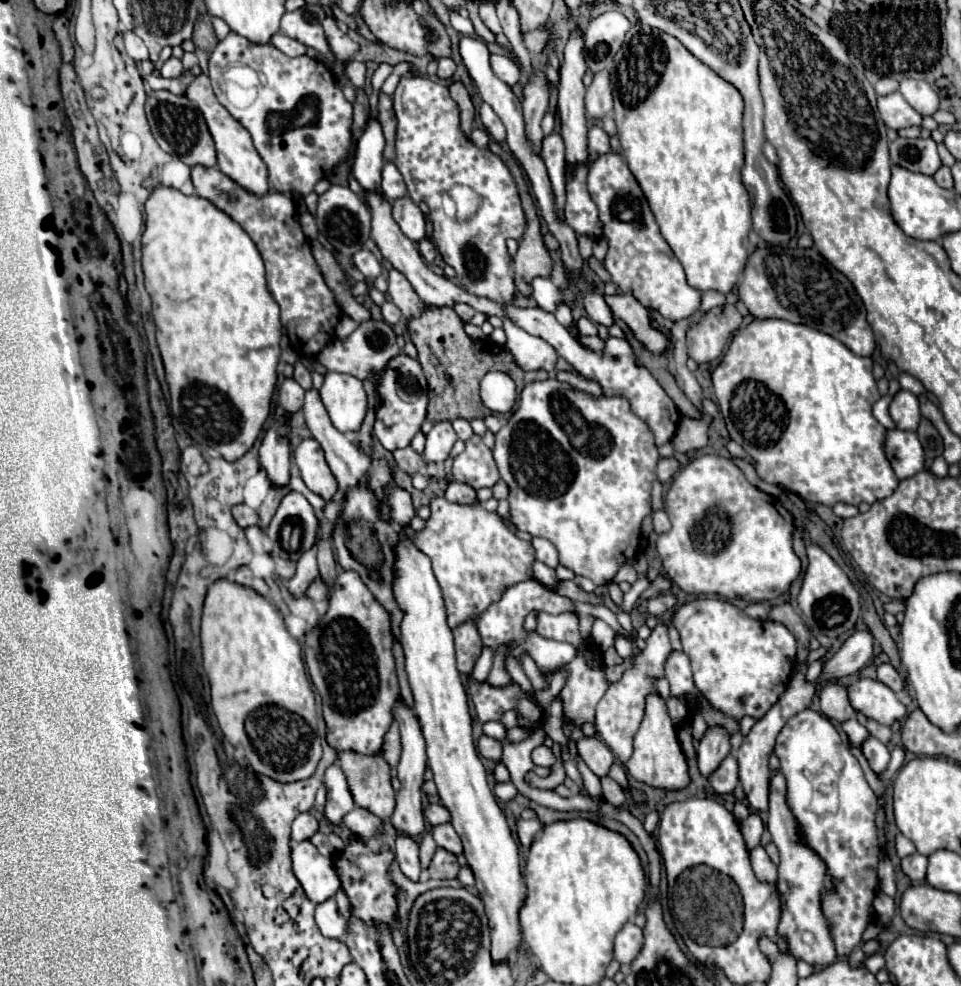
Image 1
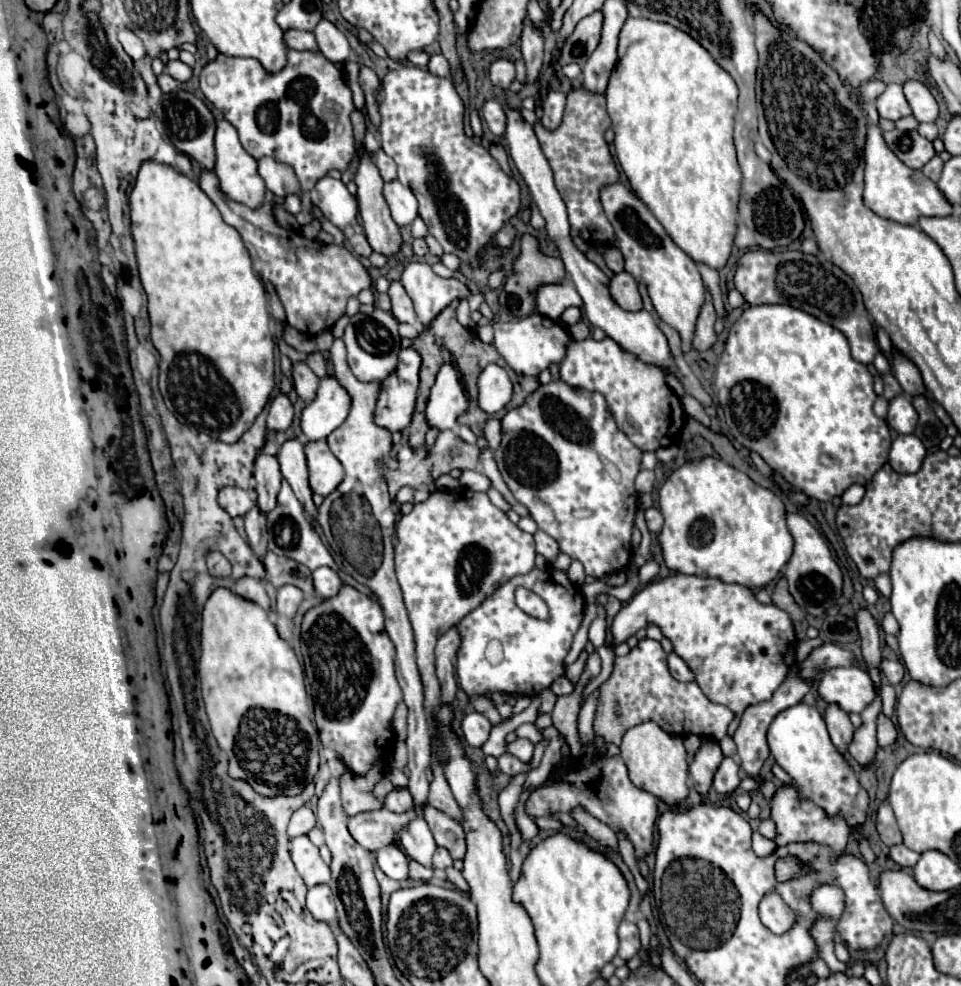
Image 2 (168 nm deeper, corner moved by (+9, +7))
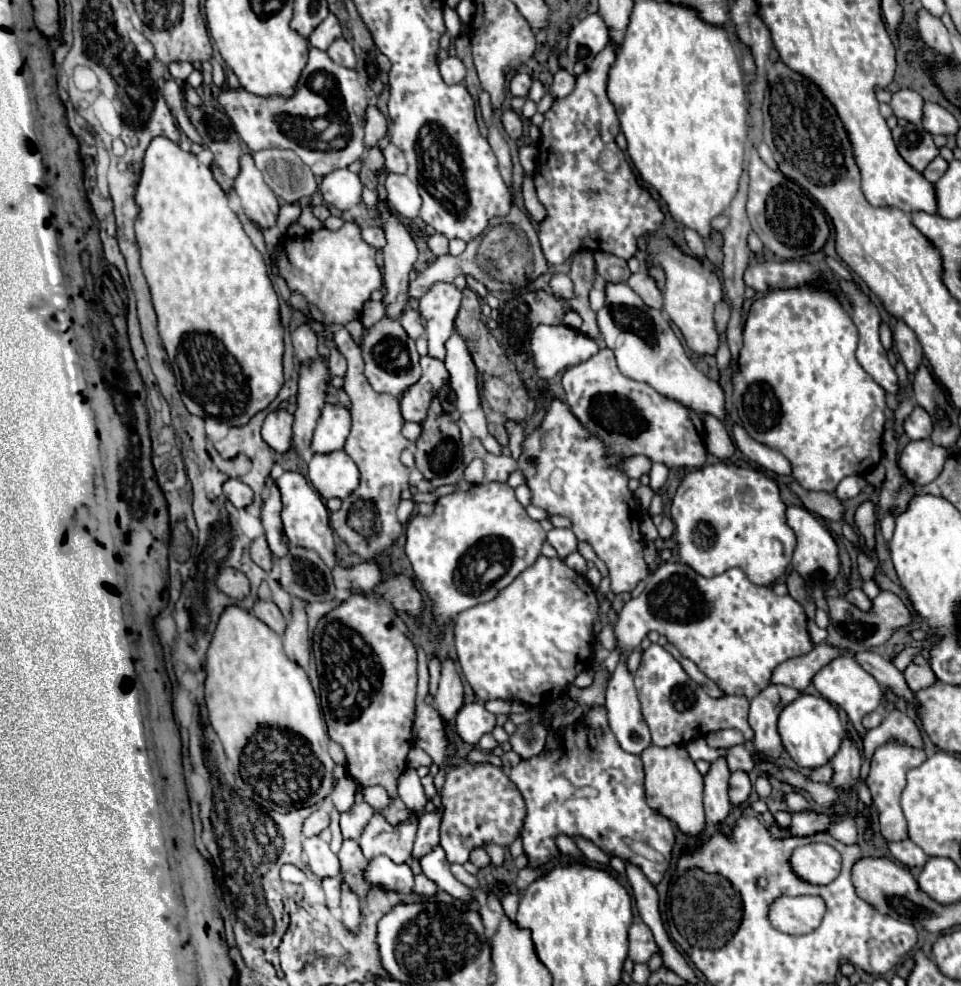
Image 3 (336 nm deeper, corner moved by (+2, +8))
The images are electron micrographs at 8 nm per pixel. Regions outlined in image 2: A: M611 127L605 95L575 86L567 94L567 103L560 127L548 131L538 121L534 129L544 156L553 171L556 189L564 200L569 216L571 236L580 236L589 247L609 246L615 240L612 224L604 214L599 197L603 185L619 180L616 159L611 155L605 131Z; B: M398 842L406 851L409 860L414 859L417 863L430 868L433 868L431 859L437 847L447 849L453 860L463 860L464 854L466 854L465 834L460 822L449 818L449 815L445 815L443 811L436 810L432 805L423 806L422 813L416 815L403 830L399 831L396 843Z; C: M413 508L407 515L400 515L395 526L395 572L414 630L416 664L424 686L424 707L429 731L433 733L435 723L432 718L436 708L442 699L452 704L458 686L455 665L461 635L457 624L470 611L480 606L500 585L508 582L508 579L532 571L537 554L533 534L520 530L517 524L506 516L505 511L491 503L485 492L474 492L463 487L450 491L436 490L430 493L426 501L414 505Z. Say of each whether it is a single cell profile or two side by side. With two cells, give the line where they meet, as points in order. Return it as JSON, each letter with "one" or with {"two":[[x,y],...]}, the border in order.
{"A":"one","B":{"two":[[422,813],[429,830],[437,846]]},"C":{"two":[[456,626],[450,626],[445,630],[436,639],[434,646],[434,672],[442,698]]}}

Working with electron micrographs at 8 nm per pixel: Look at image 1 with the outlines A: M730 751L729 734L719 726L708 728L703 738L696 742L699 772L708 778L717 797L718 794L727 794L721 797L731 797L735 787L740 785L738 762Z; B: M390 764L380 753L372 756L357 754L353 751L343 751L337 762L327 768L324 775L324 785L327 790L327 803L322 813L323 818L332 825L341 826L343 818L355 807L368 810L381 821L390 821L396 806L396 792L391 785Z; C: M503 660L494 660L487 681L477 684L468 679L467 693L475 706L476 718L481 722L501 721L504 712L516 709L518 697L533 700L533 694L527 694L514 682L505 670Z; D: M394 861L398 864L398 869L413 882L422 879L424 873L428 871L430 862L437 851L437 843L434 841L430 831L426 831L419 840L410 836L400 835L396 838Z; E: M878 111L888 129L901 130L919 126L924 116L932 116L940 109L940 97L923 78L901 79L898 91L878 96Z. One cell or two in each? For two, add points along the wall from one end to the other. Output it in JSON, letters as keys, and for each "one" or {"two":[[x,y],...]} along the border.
{"A":{"two":[[729,754],[710,774],[708,779]]},"B":{"two":[[337,762],[344,775],[350,796],[356,806]]},"C":{"two":[[513,681],[502,687],[494,687],[486,683]]},"D":{"two":[[419,840],[417,843],[418,859],[420,868],[424,872]]},"E":{"two":[[897,91],[909,104],[921,117]]}}

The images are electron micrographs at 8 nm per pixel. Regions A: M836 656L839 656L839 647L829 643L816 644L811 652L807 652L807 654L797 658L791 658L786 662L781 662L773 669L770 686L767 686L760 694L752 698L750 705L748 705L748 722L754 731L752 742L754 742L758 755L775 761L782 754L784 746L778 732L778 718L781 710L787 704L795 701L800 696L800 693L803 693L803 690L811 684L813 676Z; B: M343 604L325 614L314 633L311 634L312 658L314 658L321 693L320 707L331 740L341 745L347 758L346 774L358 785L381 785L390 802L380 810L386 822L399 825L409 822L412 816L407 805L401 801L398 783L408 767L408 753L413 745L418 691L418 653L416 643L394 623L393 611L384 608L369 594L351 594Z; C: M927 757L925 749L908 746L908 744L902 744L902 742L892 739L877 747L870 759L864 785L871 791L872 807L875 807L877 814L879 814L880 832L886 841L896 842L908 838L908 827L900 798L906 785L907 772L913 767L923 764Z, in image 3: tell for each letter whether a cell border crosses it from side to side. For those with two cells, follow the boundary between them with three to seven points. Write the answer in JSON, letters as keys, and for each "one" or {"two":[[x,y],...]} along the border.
{"A":{"two":[[770,684],[789,685],[799,693]]},"B":"one","C":"one"}

